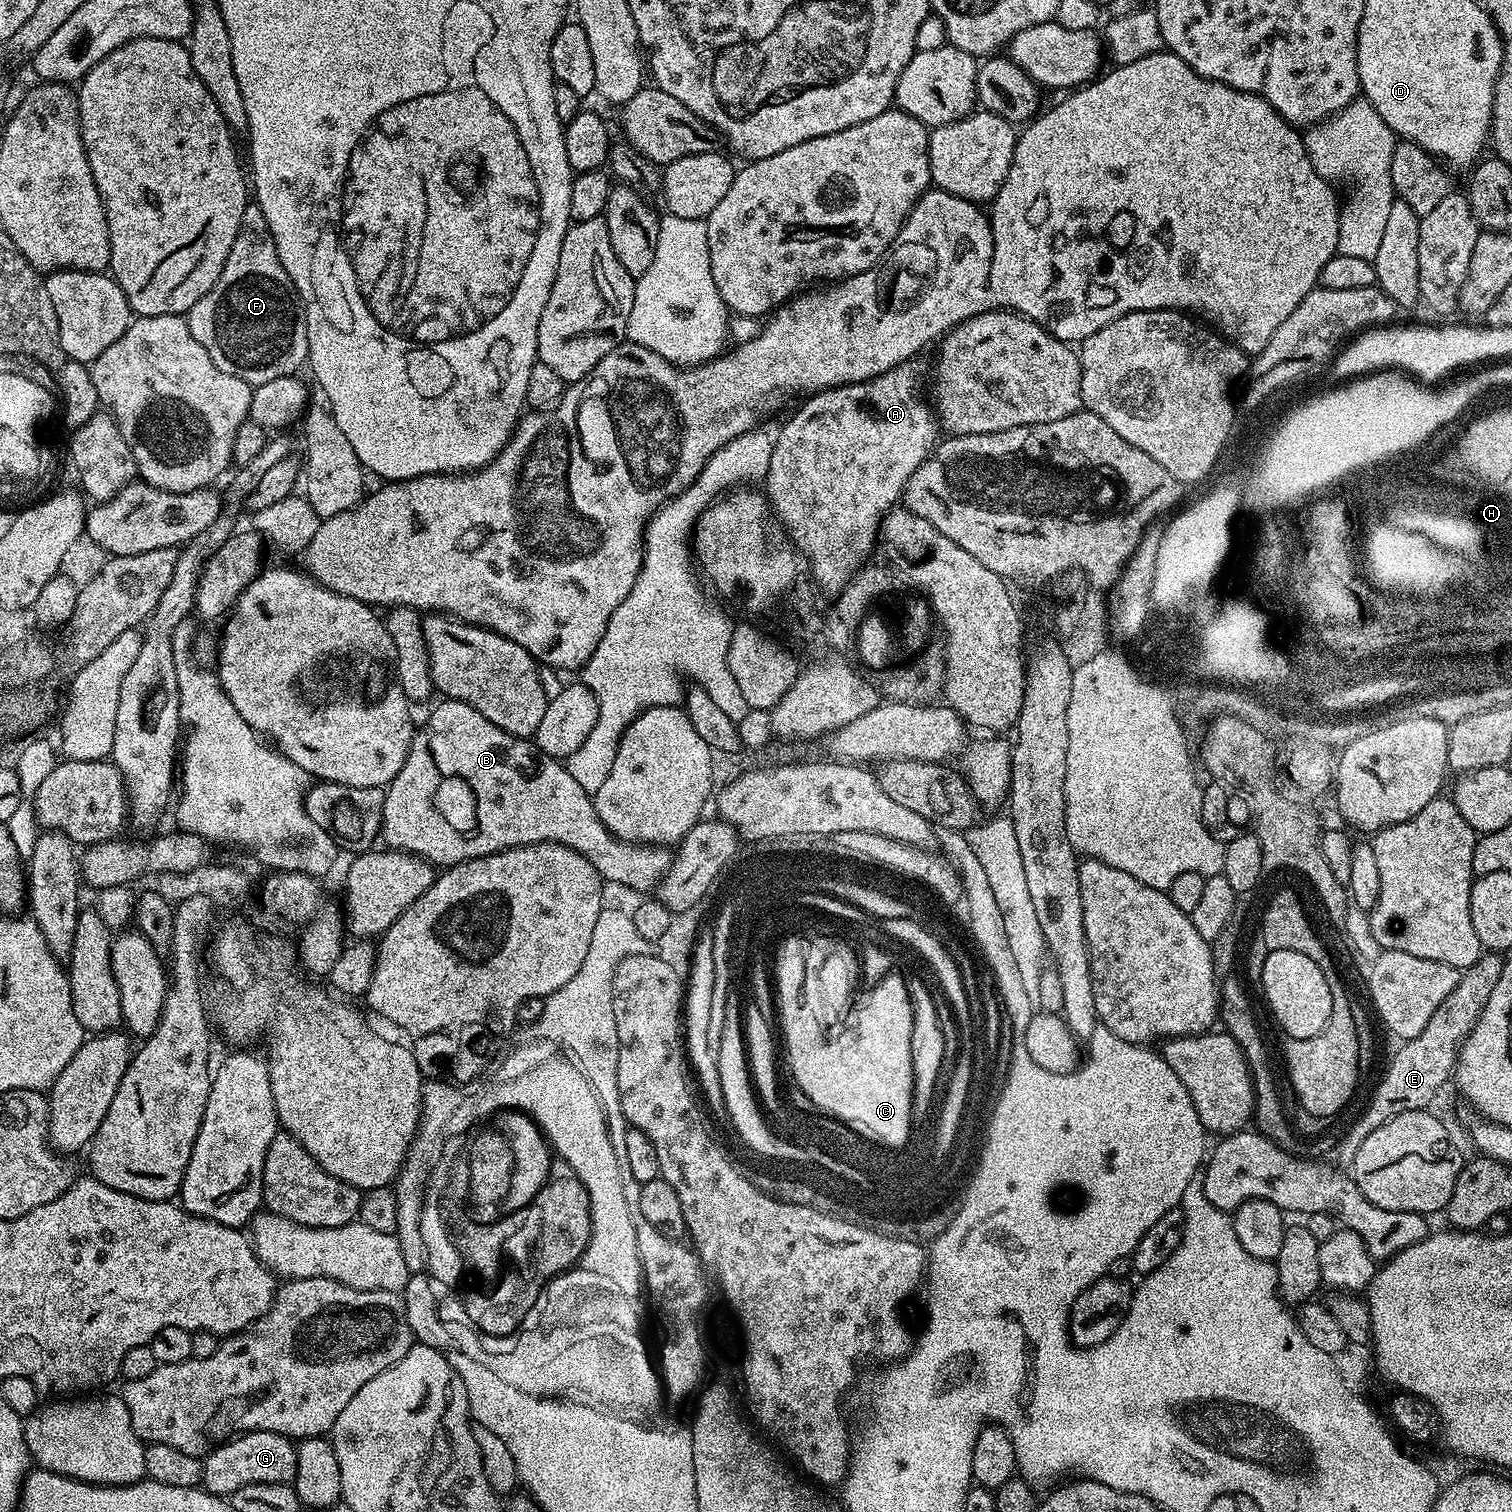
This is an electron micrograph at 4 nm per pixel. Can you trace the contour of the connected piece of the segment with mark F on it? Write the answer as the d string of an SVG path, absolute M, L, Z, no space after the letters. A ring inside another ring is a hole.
M250 202L246 210L242 210L240 233L238 238L234 238L234 246L230 246L230 254L226 258L226 266L222 266L222 274L218 274L218 282L214 282L209 292L194 302L186 319L190 334L194 334L198 346L202 346L202 350L214 358L214 366L234 378L242 378L248 384L255 386L279 376L295 376L301 371L300 367L305 367L308 339L304 303L296 293L294 282L290 282L290 274L286 274L282 266L282 258L278 258L262 206Z

